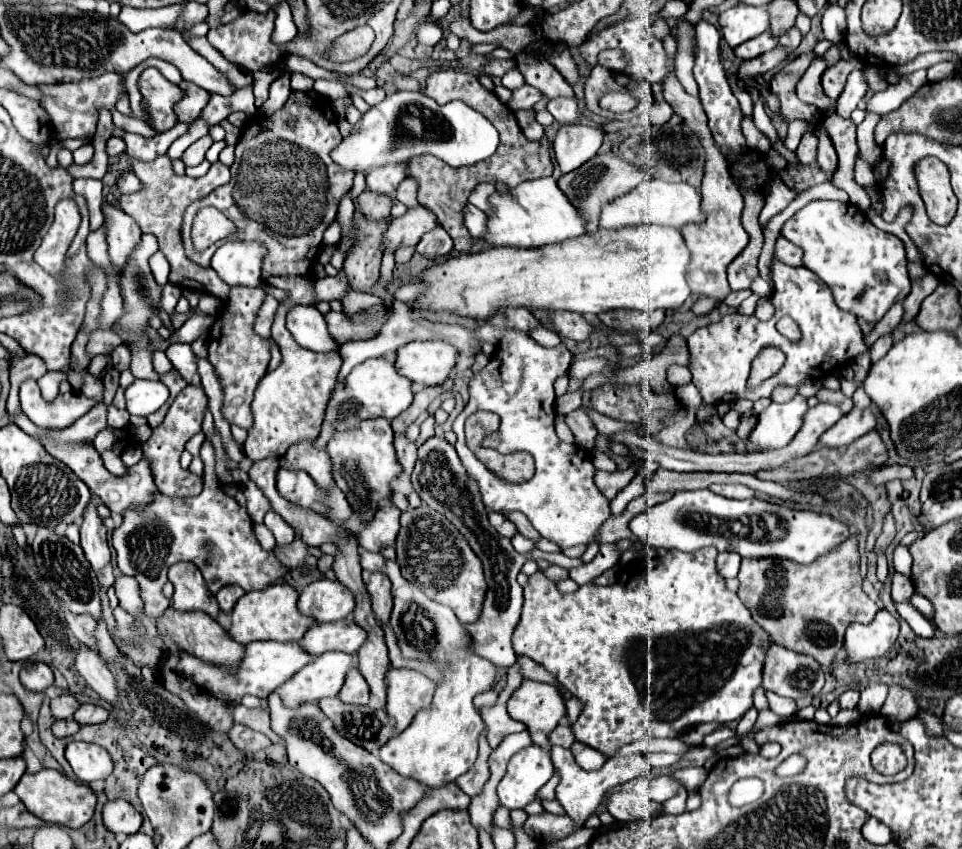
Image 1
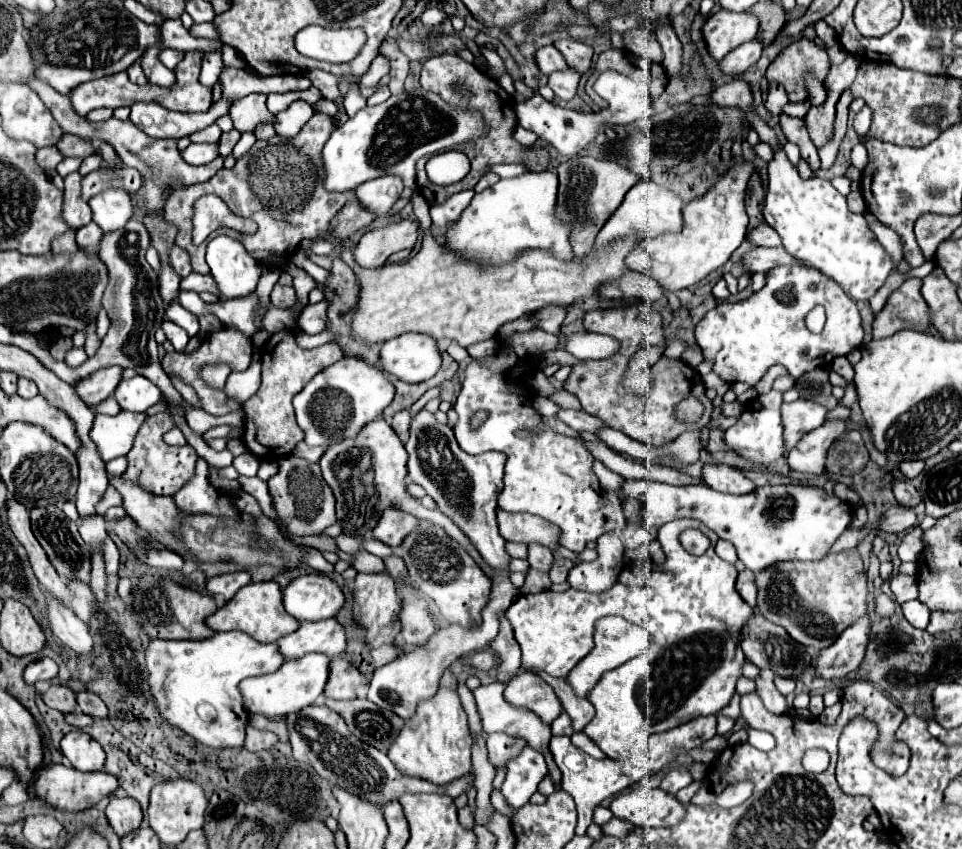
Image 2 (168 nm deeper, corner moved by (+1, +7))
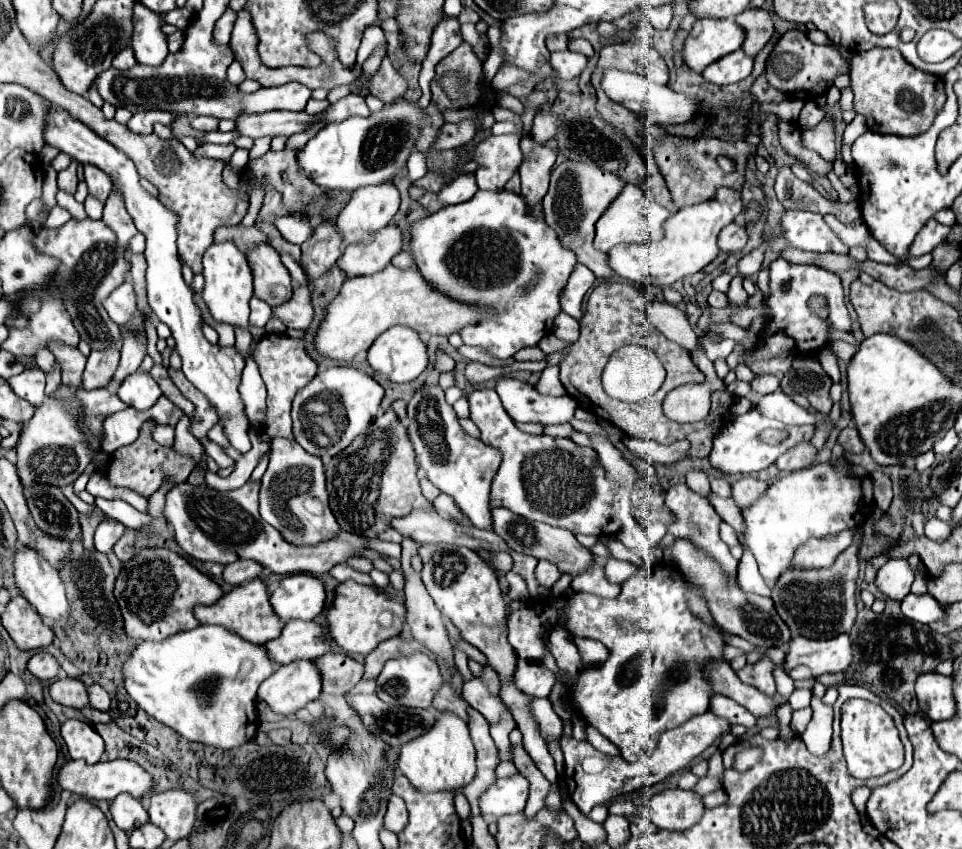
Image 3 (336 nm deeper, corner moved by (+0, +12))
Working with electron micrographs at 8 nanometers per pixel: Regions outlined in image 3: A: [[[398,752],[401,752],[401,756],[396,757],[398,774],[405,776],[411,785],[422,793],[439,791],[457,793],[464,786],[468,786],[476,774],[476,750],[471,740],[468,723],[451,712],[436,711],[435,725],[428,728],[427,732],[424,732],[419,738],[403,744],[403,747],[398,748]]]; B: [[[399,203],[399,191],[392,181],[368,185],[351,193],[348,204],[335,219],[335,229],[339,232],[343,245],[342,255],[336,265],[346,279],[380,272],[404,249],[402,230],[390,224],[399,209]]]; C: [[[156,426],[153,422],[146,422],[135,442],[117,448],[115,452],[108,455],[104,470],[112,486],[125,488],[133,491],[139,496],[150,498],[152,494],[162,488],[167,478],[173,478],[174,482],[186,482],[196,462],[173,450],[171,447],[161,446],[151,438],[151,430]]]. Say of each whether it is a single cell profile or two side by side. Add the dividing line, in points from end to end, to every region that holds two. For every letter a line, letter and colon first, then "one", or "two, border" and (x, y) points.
A: one
B: two, border (389, 223), (382, 227), (370, 241), (364, 244), (353, 243), (343, 247)
C: one

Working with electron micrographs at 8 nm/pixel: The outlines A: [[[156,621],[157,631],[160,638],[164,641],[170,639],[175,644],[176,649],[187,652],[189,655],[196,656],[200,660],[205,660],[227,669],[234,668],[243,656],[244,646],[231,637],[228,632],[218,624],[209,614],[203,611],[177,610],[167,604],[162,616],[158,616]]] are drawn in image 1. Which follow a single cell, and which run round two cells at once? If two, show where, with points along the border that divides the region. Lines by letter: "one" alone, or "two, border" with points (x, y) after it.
A: one

